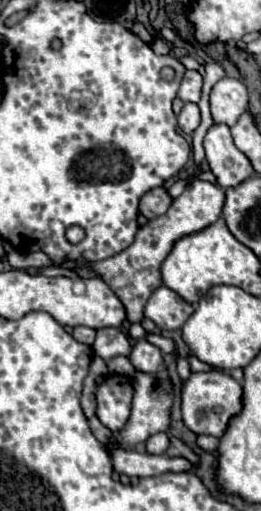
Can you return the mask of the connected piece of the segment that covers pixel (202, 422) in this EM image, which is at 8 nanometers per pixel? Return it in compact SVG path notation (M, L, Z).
M198 371L192 373L182 383L180 399L182 399L182 421L190 431L220 437L226 431L228 419L242 409L242 387L222 371Z

